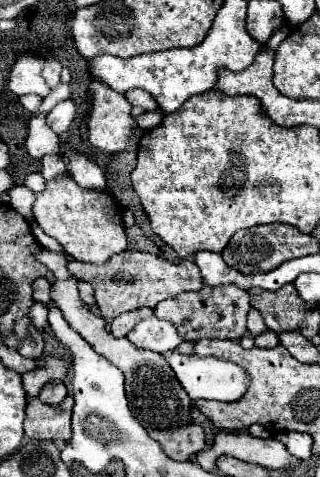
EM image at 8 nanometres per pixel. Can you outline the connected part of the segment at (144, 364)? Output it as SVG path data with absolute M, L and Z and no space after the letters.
M43 249L37 259L55 275L55 285L51 287L51 299L55 301L55 305L63 311L65 319L69 321L69 325L89 343L93 345L93 349L97 353L101 353L105 359L109 359L117 369L123 371L125 375L125 391L127 391L127 401L129 401L129 409L133 413L133 417L147 429L167 429L167 427L175 427L175 425L183 425L187 421L191 421L189 417L189 407L191 407L191 399L185 393L185 389L181 389L181 383L177 381L173 369L169 367L169 363L165 361L165 357L161 353L153 353L153 351L141 351L135 345L131 345L127 339L115 339L111 333L105 331L105 319L91 313L89 307L79 299L79 291L77 291L77 279L73 279L67 273L67 259L61 257L59 253L47 251Z

